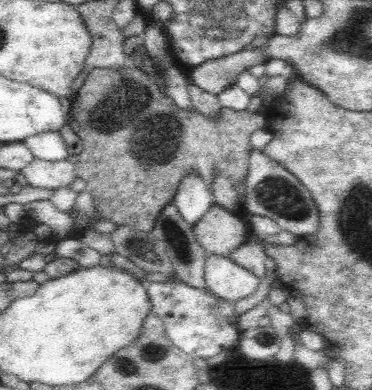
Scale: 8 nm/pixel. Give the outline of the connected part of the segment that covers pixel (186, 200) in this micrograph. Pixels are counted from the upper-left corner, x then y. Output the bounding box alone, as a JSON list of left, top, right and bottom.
[173,172,214,226]

